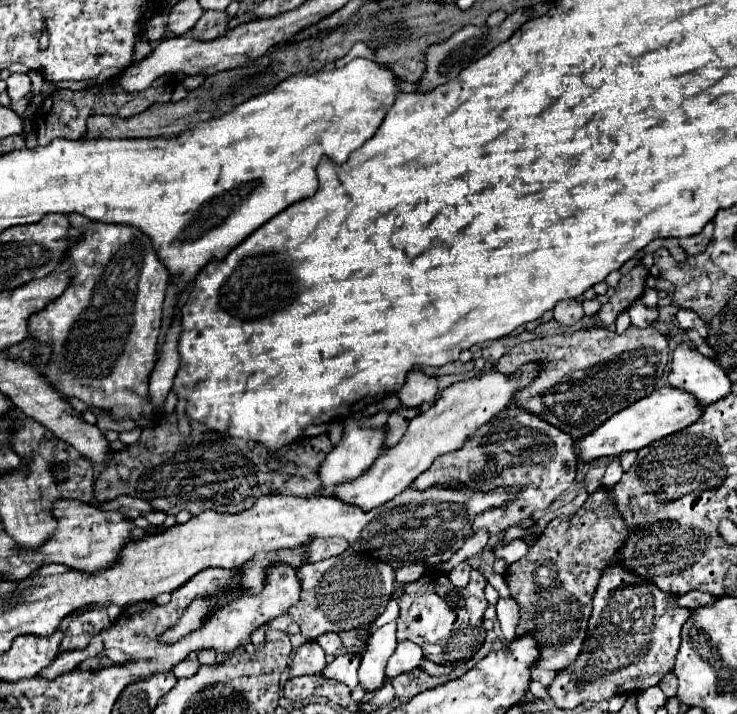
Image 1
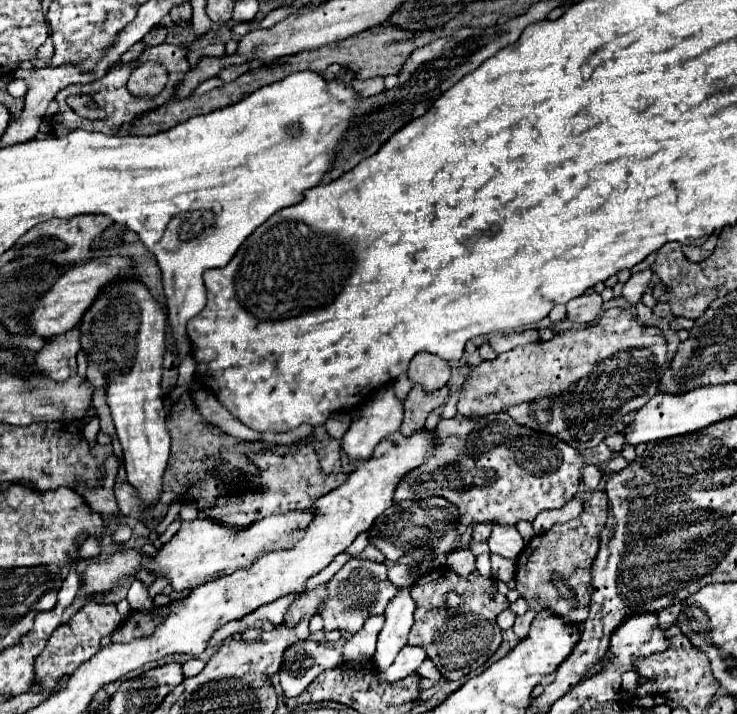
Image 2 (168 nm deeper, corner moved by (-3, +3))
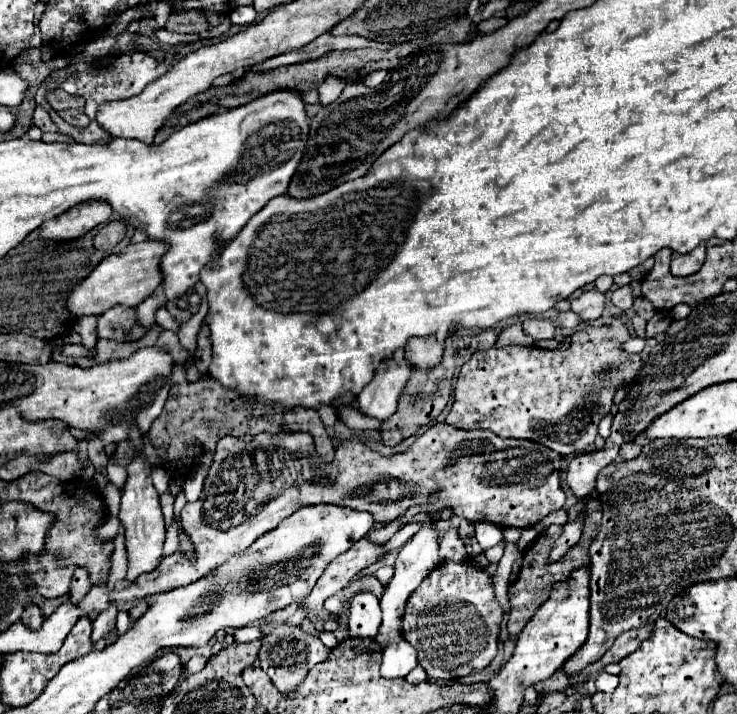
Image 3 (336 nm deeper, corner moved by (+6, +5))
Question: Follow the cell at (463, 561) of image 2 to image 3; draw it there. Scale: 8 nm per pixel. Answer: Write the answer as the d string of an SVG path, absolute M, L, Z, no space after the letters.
M450 527L440 541L440 559L442 561L462 561L466 559L466 547L458 537L458 529Z

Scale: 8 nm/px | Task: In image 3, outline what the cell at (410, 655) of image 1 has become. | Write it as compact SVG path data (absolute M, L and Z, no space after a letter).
M396 637L394 641L390 641L390 645L386 645L382 653L380 673L386 679L398 679L406 677L416 665L416 649L404 637Z

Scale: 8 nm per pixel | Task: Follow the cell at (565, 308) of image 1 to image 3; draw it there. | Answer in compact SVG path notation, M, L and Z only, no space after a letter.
M592 289L592 291L584 291L578 299L572 301L572 311L576 315L580 315L584 321L594 321L598 317L602 317L604 311L604 293Z

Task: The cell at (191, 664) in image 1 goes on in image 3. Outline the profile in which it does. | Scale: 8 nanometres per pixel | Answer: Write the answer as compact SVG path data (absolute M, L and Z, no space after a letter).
M194 655L186 665L184 665L184 671L190 675L190 673L198 673L198 671L202 671L204 669L204 665L206 665L206 657L204 655Z

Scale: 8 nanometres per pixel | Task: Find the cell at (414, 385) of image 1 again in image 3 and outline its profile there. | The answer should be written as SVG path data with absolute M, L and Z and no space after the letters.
M414 337L406 343L406 359L414 363L414 369L432 369L442 361L442 345L434 337Z

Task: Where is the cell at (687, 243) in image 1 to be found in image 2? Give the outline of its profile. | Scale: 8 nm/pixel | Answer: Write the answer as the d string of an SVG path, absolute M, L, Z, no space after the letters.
M709 235L703 245L683 245L683 253L689 261L701 261L707 259L717 244L717 235Z

